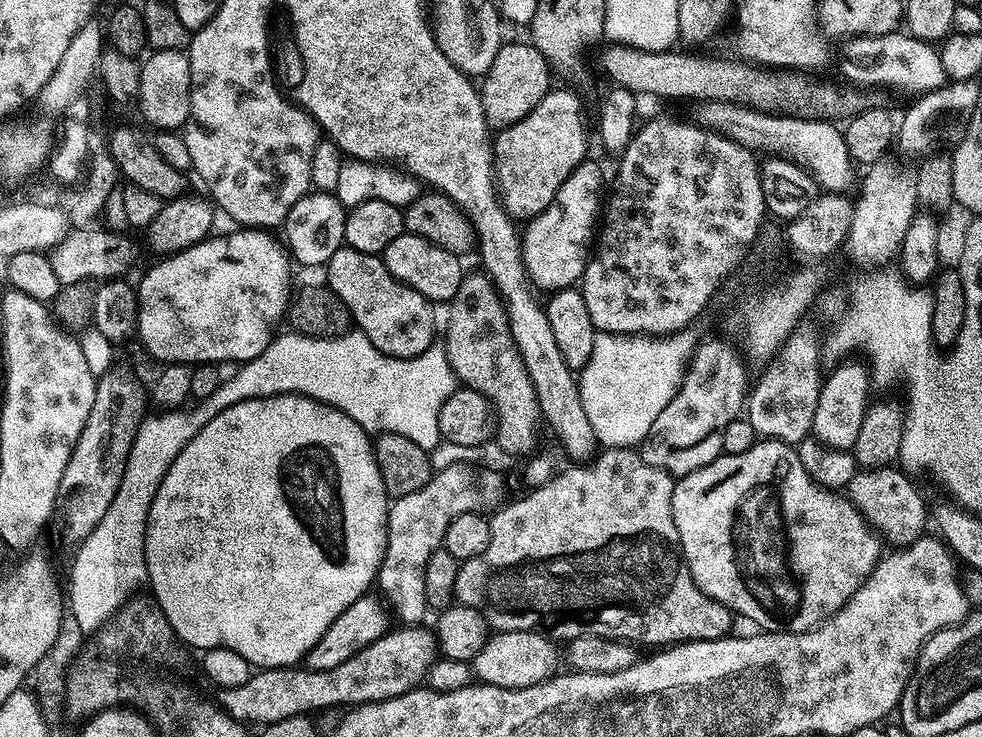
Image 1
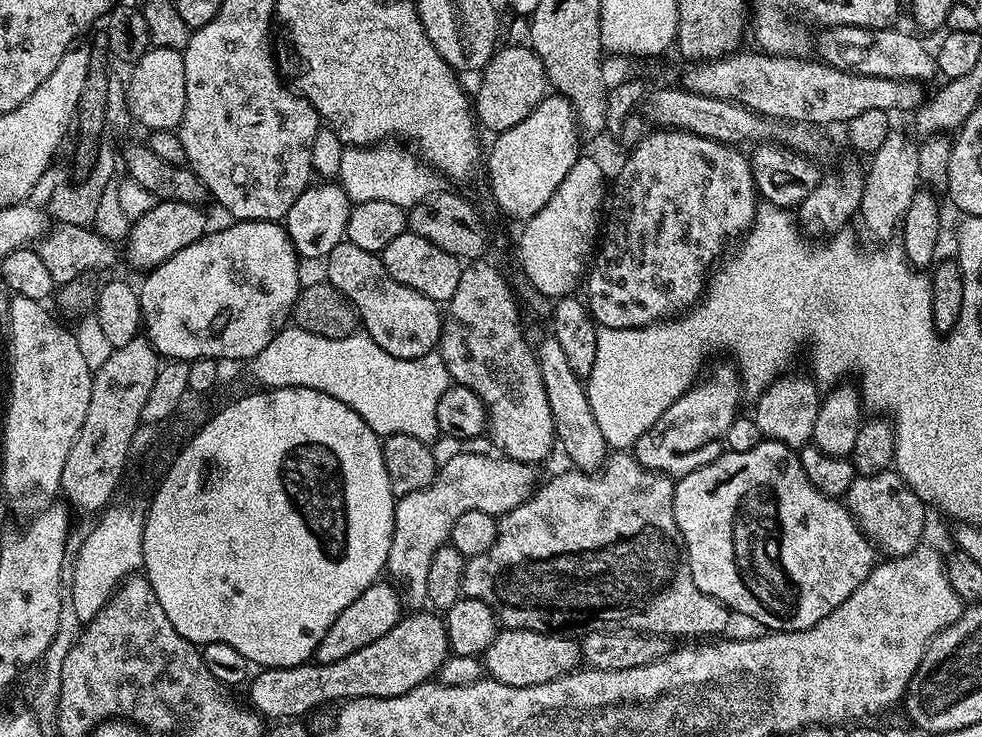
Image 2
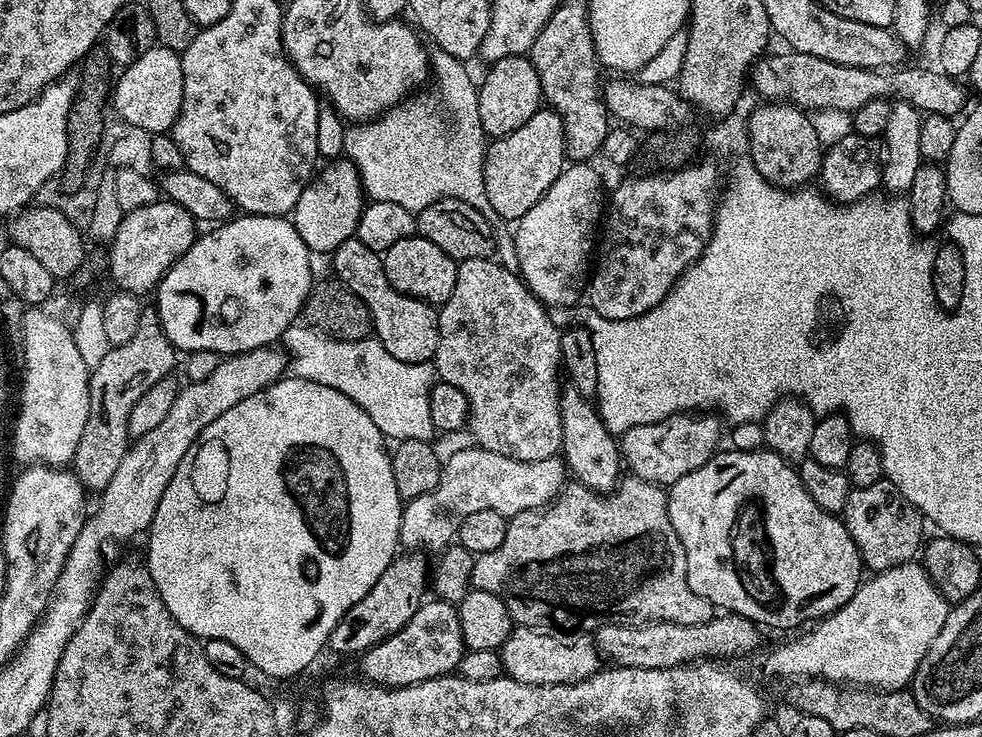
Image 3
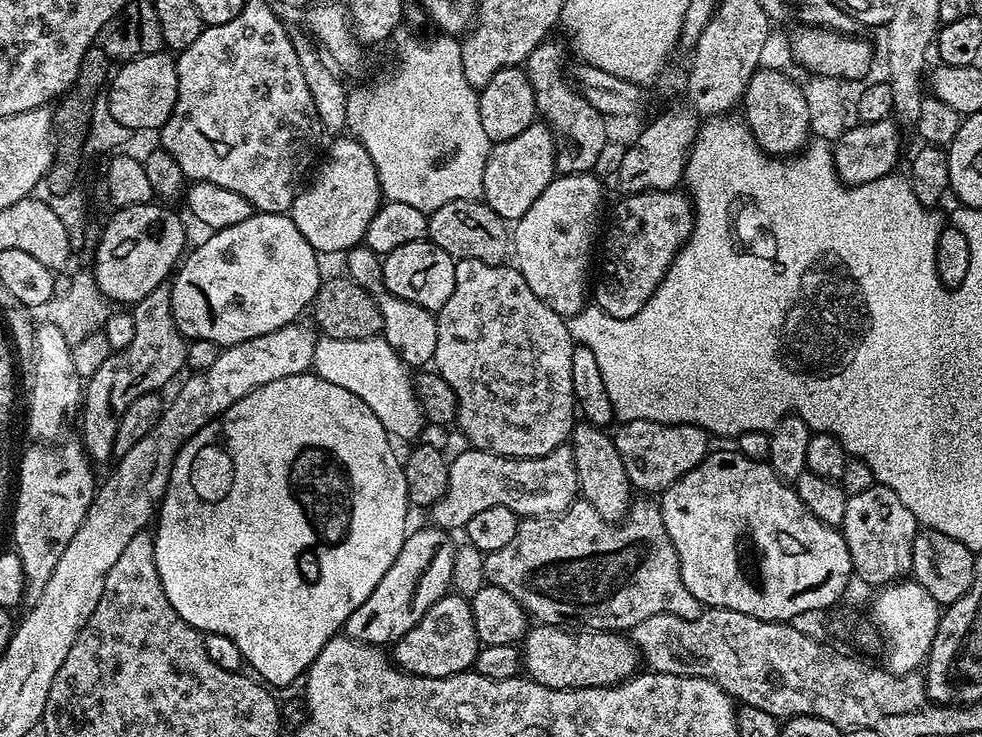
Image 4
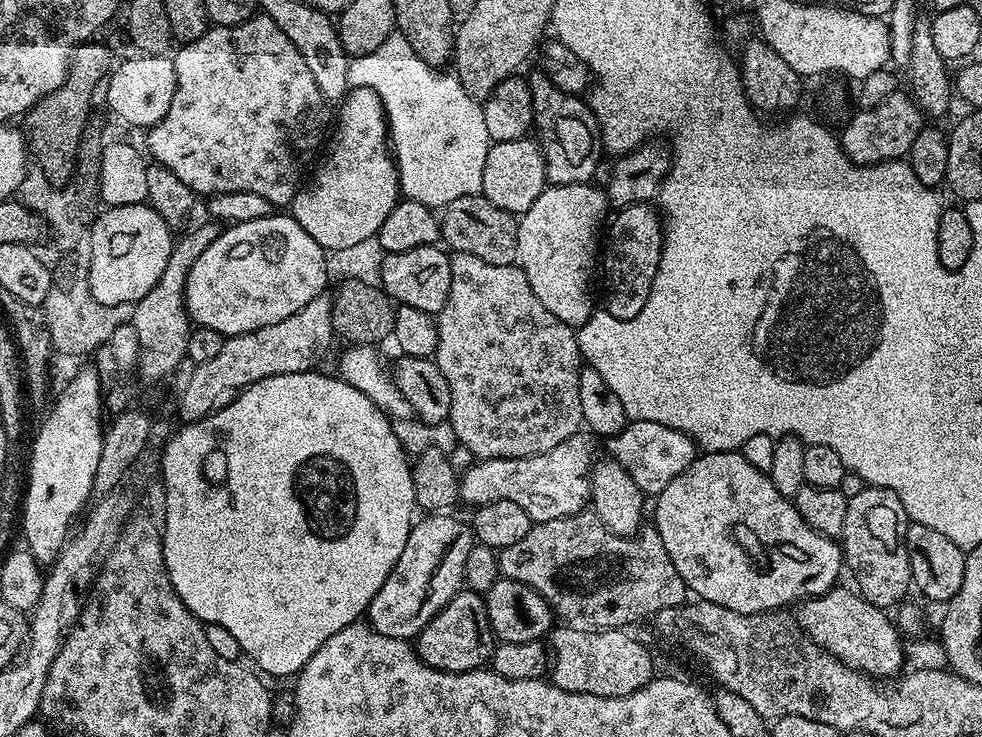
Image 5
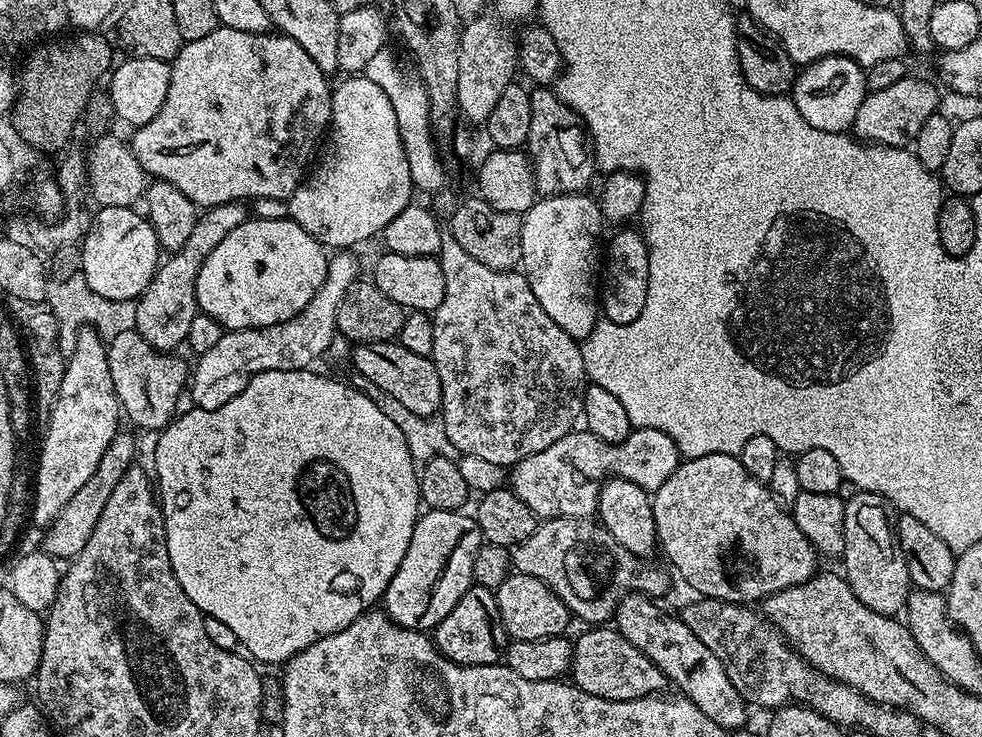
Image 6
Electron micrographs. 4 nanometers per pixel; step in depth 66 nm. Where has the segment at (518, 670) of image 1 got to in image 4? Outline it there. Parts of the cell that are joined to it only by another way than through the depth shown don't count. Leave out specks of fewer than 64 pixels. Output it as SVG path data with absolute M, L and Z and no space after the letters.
M536 624L529 627L522 641L522 668L527 679L554 690L610 688L623 680L631 680L641 664L640 654L631 639L615 632Z

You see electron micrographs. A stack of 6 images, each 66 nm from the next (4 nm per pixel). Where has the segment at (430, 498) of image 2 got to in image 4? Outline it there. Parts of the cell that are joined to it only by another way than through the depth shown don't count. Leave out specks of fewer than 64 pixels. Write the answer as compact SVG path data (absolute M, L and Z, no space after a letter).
M561 446L550 450L550 454L545 456L535 456L534 458L526 458L525 460L515 460L513 456L499 456L498 454L490 454L489 452L483 452L474 447L469 447L468 452L460 452L456 457L451 457L448 465L448 485L446 490L442 494L442 498L437 500L435 504L431 505L430 512L432 512L431 523L435 527L443 528L445 530L463 529L466 522L470 522L470 518L474 518L474 514L478 514L478 510L490 510L490 506L506 506L511 512L516 513L521 518L527 518L530 516L556 516L559 512L565 512L567 508L572 505L573 500L577 499L578 489L580 483L578 482L578 474L576 473L576 463L574 462L574 454L571 447Z

